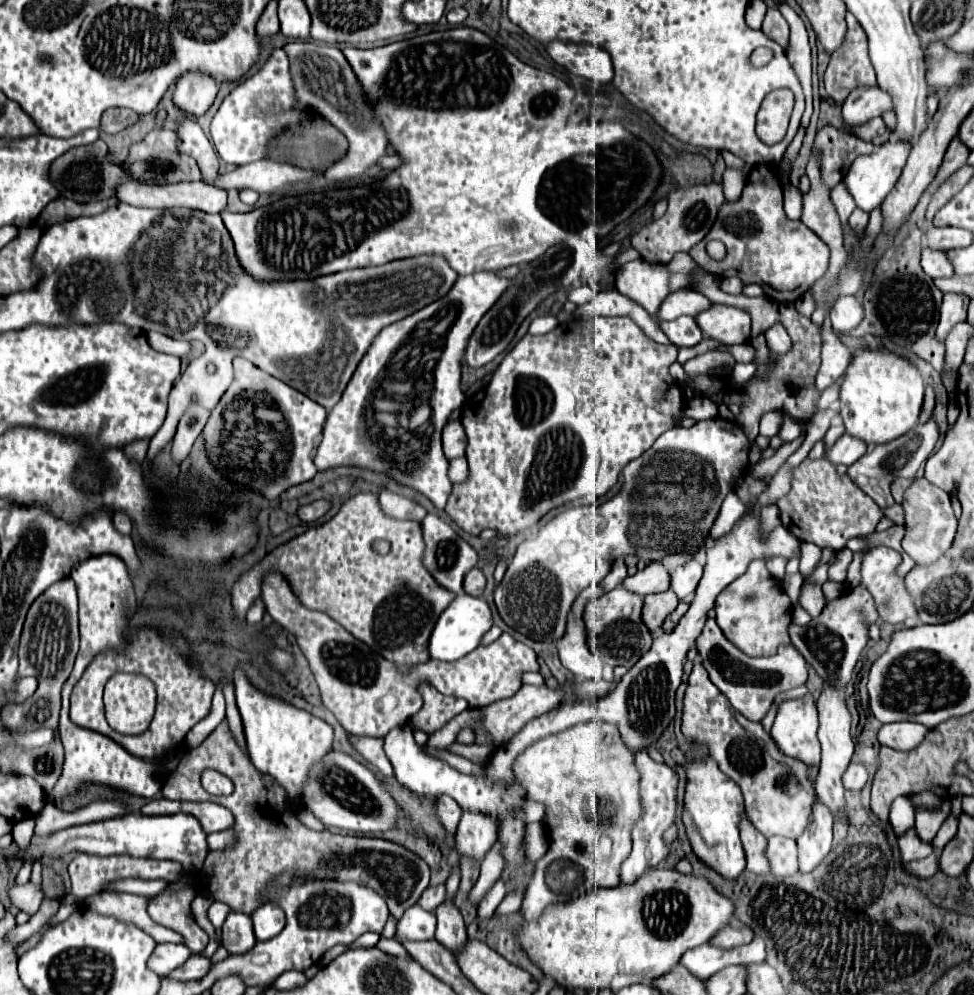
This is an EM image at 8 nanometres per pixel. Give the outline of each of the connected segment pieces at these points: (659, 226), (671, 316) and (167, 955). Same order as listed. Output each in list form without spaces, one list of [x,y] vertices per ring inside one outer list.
[[[718,183],[680,187],[670,193],[668,211],[664,213],[664,217],[658,221],[652,221],[632,237],[632,247],[642,255],[644,261],[666,265],[676,253],[680,251],[688,253],[696,243],[700,243],[708,235],[724,201],[726,199],[722,193],[722,185]]]
[[[681,289],[666,297],[660,306],[658,316],[662,320],[674,320],[682,315],[695,317],[708,309],[711,302],[703,294],[692,289]]]
[[[162,943],[162,945],[156,945],[152,957],[148,959],[148,967],[156,975],[166,977],[174,969],[178,969],[182,963],[186,963],[188,957],[190,957],[190,949],[186,949],[182,943],[180,945]]]

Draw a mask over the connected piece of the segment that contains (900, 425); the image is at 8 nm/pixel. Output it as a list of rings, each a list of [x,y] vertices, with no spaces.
[[[886,349],[856,353],[840,383],[842,419],[846,431],[866,445],[886,445],[918,425],[924,399],[924,381],[914,365]]]

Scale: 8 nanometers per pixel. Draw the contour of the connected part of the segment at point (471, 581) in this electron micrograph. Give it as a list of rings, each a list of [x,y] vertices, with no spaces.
[[[474,567],[472,571],[468,571],[468,575],[464,577],[464,591],[468,595],[474,595],[474,597],[482,597],[484,595],[484,587],[486,587],[486,577],[484,573]]]

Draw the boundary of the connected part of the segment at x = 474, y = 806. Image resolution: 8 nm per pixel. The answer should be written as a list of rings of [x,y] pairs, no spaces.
[[[582,701],[576,703],[564,703],[544,715],[538,715],[534,719],[530,719],[530,723],[526,723],[508,743],[498,745],[498,749],[490,755],[490,759],[484,765],[484,773],[480,775],[464,775],[460,771],[456,771],[454,767],[450,767],[448,763],[444,763],[442,759],[430,757],[412,737],[412,729],[404,727],[396,727],[394,731],[390,731],[384,737],[384,751],[394,767],[394,775],[398,779],[400,785],[404,785],[406,789],[410,789],[416,795],[438,795],[438,793],[446,793],[450,797],[456,799],[456,803],[470,813],[482,813],[482,815],[490,815],[498,821],[498,841],[502,843],[502,857],[504,857],[504,865],[520,865],[520,873],[516,873],[514,877],[510,877],[506,881],[506,889],[508,891],[520,891],[524,887],[528,887],[530,883],[530,875],[534,873],[534,863],[524,855],[524,835],[526,835],[526,823],[520,817],[514,817],[524,801],[526,801],[526,789],[520,785],[520,779],[514,777],[514,759],[526,749],[530,747],[534,741],[564,731],[566,727],[570,727],[572,723],[576,723],[576,713],[582,713]]]

